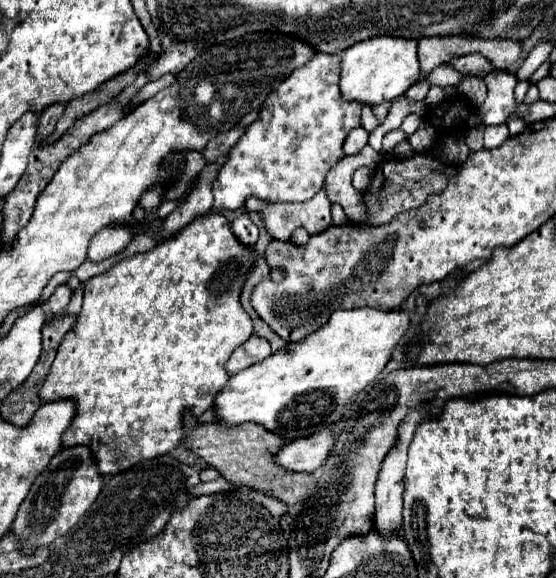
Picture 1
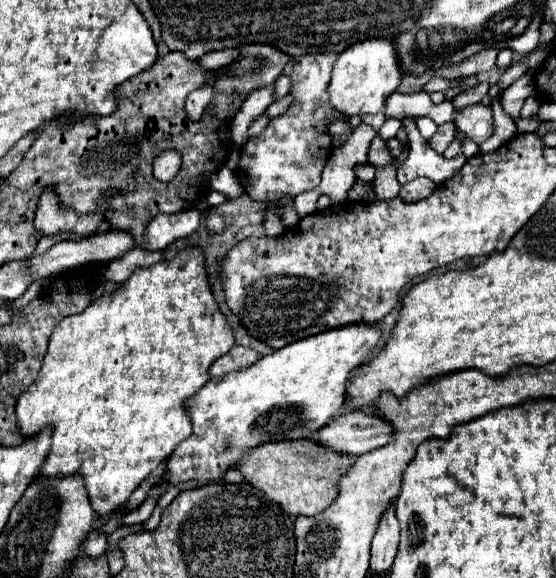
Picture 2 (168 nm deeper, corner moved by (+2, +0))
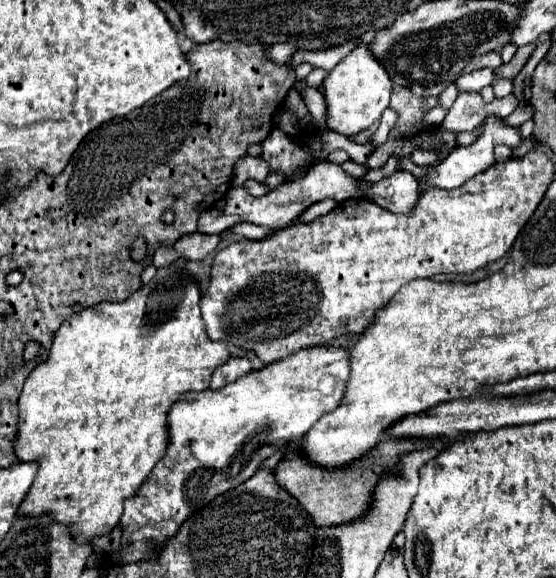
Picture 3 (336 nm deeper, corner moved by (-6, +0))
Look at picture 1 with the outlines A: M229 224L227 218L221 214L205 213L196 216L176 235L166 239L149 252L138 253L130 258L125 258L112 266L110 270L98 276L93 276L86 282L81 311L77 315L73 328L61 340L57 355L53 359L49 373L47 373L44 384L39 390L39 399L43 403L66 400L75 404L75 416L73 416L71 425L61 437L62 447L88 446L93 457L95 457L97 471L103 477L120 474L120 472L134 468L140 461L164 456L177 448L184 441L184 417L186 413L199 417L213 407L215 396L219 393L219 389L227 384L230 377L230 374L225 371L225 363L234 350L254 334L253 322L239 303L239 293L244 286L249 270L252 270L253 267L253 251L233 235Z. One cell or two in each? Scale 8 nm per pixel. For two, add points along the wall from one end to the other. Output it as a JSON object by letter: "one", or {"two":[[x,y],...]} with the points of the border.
{"A":"one"}

